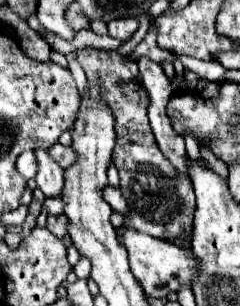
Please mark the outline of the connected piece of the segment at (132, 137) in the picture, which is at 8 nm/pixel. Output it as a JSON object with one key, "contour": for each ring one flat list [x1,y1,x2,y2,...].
{"contour":[[92,47,80,49,76,55,90,81,92,97,110,103,116,117,116,147,112,153,112,163,120,173,120,191,130,209,126,225,158,239,192,237,194,191,190,181,184,179,184,175,180,175,156,147,146,111,148,93,138,83,136,61,130,61,114,51,100,51]]}

